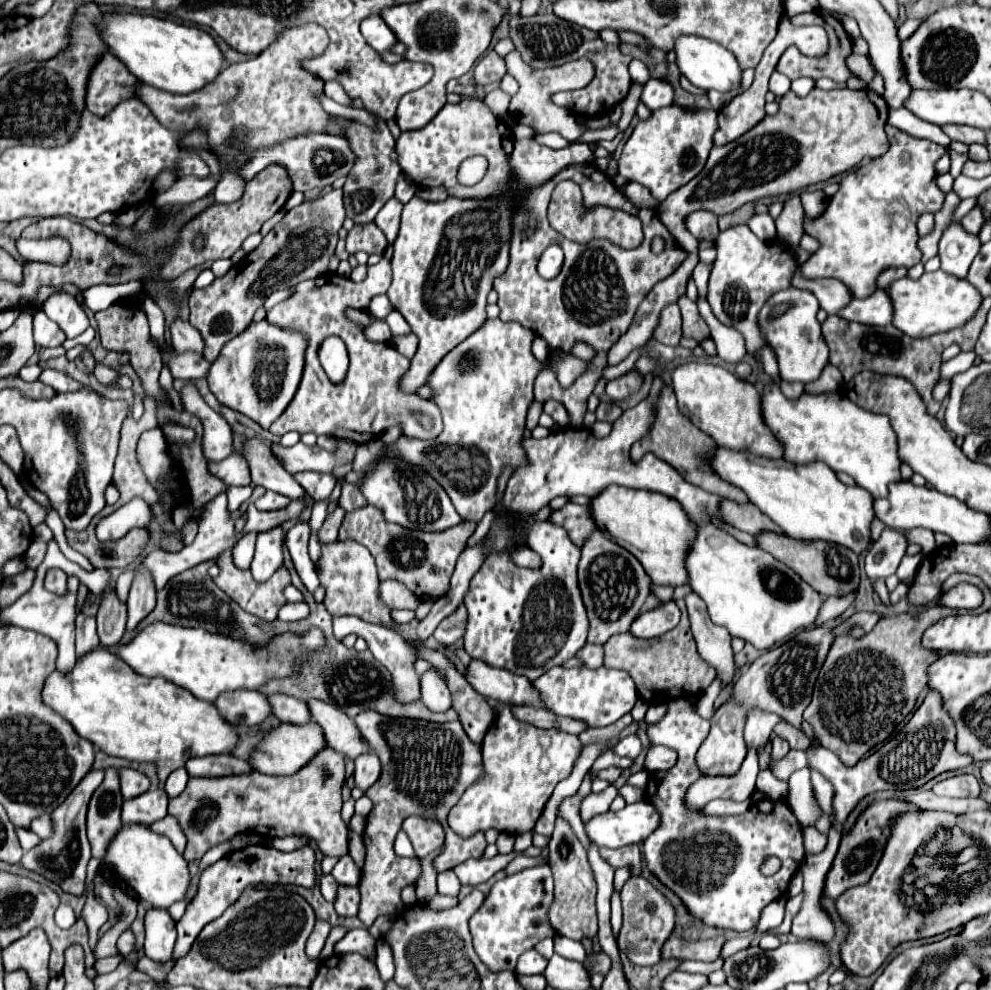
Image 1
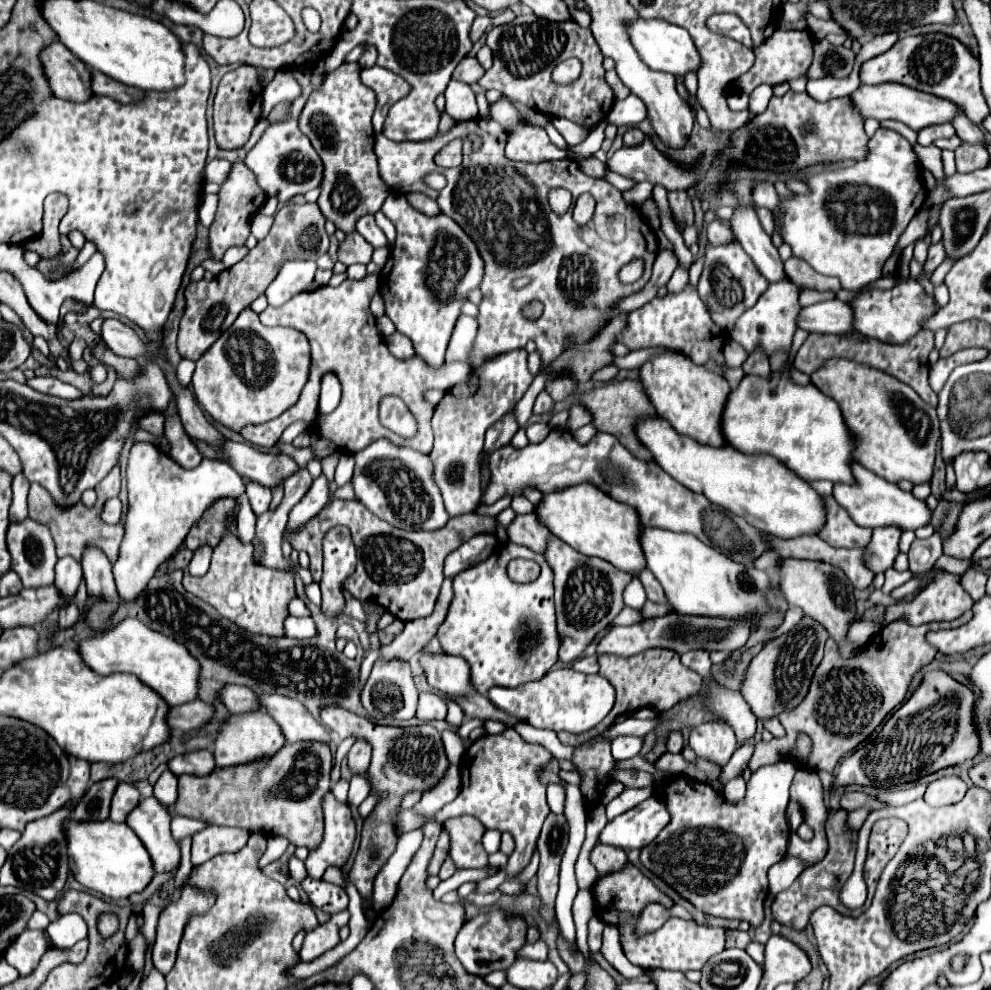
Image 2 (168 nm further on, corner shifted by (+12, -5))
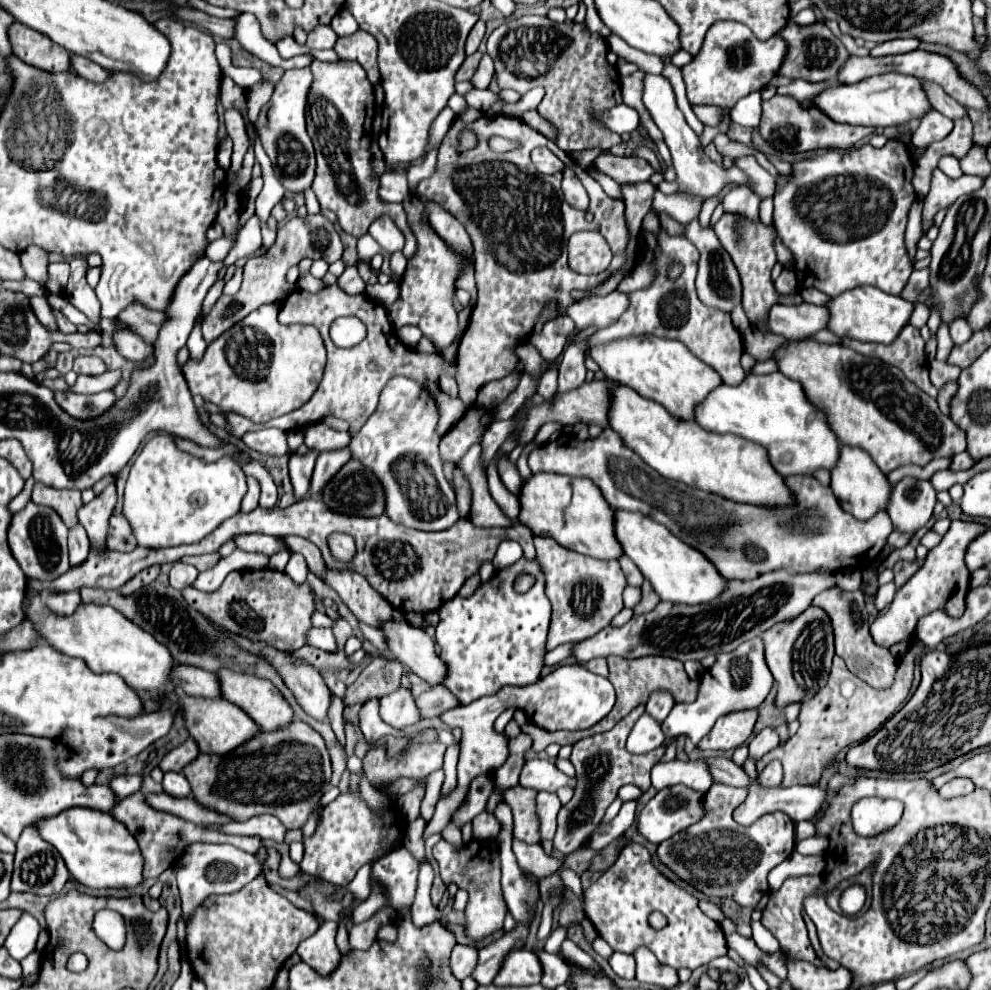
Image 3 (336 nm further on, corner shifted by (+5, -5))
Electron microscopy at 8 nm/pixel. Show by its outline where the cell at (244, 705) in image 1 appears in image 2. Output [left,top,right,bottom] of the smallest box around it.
[166,700,214,732]

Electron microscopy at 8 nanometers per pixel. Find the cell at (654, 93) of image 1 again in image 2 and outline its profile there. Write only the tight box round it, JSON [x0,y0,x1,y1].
[608,94,646,126]

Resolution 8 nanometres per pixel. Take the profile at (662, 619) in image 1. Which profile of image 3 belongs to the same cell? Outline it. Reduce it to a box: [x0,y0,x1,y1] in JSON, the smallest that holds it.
[573,570,835,662]

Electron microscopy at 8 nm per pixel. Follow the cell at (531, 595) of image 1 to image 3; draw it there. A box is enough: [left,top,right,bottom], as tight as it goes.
[435,558,551,704]

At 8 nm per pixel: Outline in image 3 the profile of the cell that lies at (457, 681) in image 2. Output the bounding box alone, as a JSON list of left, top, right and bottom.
[383,622,447,686]

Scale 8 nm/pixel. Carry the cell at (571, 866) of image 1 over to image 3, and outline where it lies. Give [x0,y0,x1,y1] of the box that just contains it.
[553,706,665,854]

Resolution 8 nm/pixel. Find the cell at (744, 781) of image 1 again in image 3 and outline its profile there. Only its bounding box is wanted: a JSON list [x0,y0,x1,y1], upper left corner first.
[749,728,781,760]

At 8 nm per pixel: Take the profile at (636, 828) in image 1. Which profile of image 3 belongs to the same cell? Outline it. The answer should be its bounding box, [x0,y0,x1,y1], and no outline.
[637,784,703,844]

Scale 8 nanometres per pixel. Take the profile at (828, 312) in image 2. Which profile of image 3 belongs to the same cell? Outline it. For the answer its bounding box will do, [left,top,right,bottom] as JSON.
[769,304,829,340]

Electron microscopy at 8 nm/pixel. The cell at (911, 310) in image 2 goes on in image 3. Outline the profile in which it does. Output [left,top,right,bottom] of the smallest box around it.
[827,286,915,344]

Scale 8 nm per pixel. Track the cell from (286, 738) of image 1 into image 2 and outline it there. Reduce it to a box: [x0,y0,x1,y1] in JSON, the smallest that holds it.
[212,710,284,768]

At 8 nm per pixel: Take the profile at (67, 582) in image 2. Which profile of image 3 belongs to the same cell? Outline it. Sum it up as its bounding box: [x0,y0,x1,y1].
[68,526,89,566]

